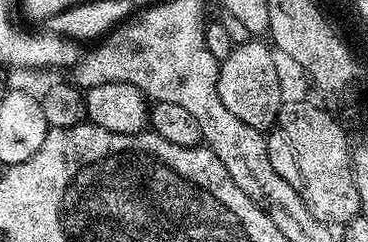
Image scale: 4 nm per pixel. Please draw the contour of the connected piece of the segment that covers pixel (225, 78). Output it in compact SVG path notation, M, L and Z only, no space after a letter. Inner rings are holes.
M252 40L238 43L235 51L224 62L219 63L217 92L221 96L221 104L225 104L225 108L229 108L229 112L233 112L237 120L241 120L241 124L249 124L249 128L267 132L274 127L279 110L284 104L285 95L283 86L279 83L276 55L272 47L264 42Z

